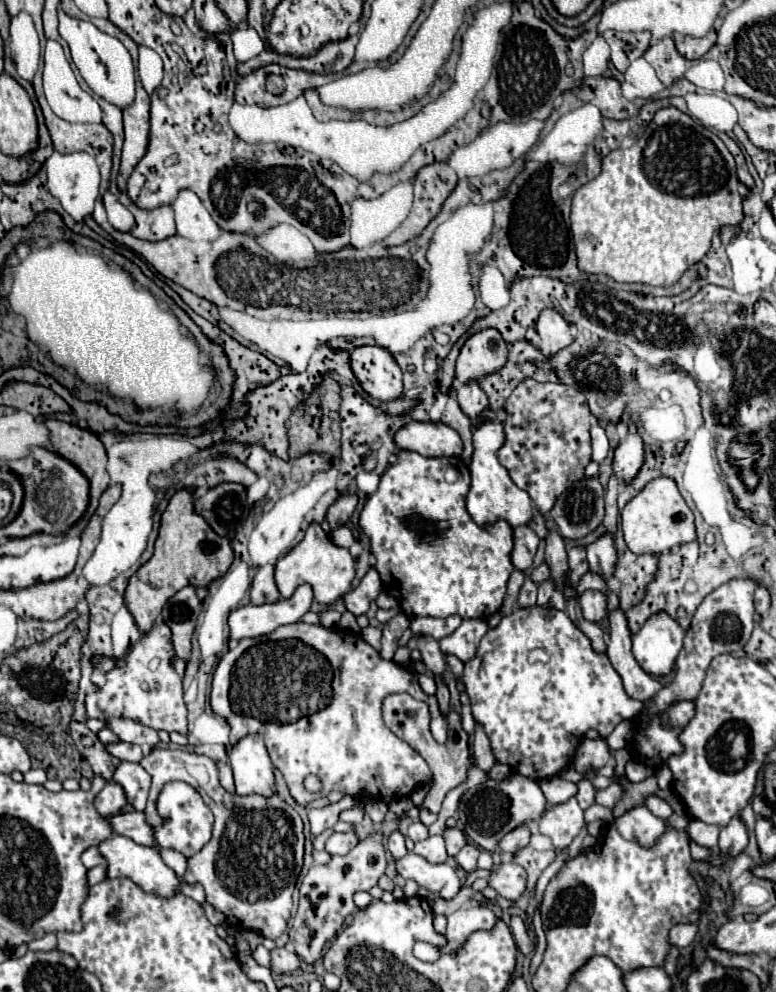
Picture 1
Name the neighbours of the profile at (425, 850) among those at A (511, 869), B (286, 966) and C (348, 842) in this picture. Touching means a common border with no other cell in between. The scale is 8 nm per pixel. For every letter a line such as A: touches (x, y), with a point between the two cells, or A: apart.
A: apart
B: apart
C: apart

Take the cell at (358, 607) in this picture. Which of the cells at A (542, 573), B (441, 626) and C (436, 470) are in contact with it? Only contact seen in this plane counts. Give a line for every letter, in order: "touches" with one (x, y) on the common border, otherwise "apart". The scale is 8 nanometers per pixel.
A: apart
B: apart
C: touches (379, 576)

